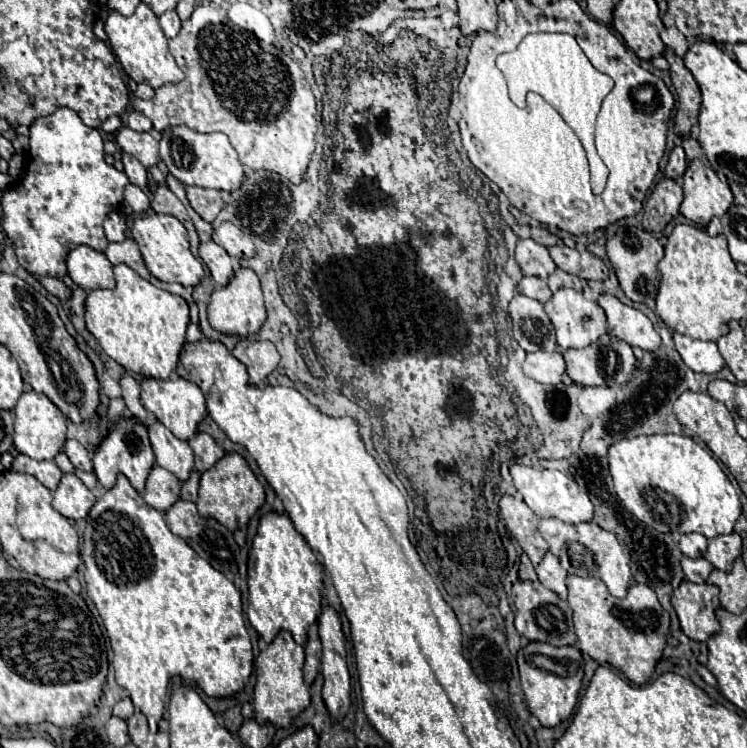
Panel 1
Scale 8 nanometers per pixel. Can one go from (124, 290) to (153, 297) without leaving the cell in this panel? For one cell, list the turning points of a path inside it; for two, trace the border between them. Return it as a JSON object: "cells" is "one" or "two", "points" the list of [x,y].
{"cells":"one","points":[[137,299]]}

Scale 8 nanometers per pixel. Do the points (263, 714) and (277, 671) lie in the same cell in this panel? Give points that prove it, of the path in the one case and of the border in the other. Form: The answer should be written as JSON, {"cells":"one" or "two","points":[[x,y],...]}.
{"cells":"one","points":[[268,709]]}

